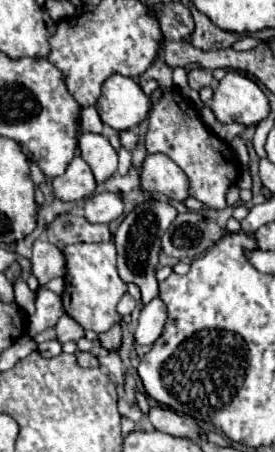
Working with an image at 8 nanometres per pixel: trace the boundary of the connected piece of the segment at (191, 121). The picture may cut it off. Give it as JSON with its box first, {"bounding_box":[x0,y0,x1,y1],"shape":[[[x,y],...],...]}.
{"bounding_box":[145,88,239,210],"shape":[[[175,88],[163,92],[161,100],[153,104],[149,114],[149,130],[145,134],[145,146],[149,154],[169,156],[187,176],[189,176],[189,194],[201,200],[207,208],[223,210],[227,206],[225,194],[229,186],[237,182],[239,168],[231,148],[213,136],[199,118],[197,108],[193,108]]]}

